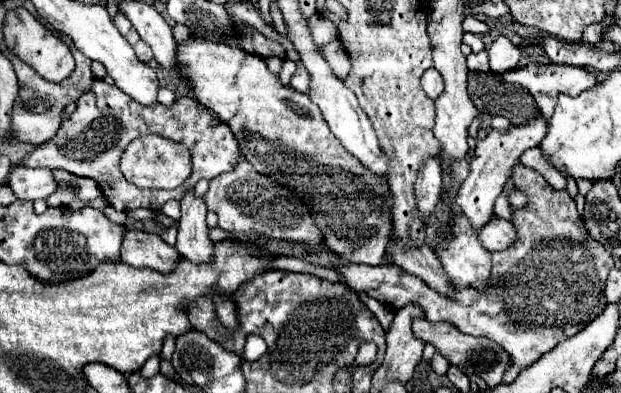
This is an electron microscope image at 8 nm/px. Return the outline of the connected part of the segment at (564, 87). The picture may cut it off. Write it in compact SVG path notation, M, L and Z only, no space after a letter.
M527 64L503 74L503 80L525 86L539 104L545 120L551 118L557 94L579 96L581 92L599 84L593 72L587 68L561 66L561 64Z

